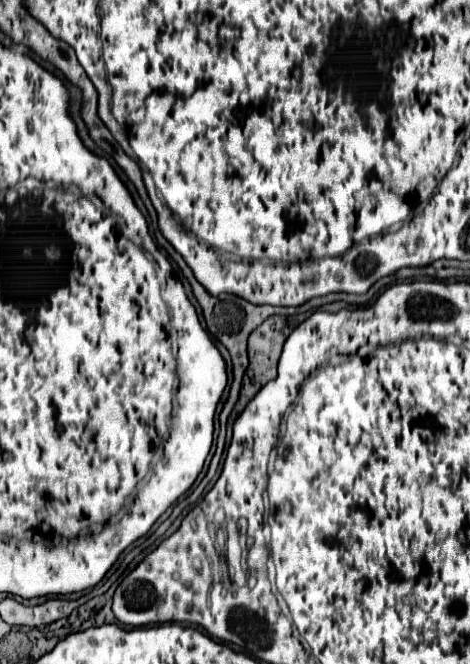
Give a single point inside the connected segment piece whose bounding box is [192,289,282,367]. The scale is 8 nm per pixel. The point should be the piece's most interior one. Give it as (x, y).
(231, 319)

